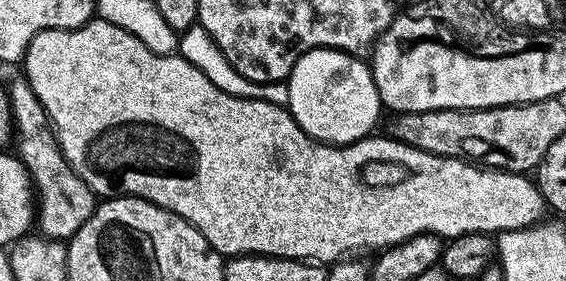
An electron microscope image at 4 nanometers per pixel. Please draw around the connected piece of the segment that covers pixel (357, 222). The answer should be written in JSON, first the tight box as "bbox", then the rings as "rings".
{"bbox":[21,17,545,265],"rings":[[[98,17],[92,18],[89,23],[82,23],[80,27],[74,27],[71,31],[64,27],[50,27],[47,31],[38,31],[33,37],[33,41],[27,46],[27,54],[21,60],[21,67],[24,67],[25,78],[33,89],[33,93],[37,97],[39,106],[43,107],[47,114],[47,120],[51,123],[51,129],[55,132],[55,140],[59,142],[59,148],[63,150],[63,156],[68,165],[73,169],[73,173],[77,173],[77,177],[81,177],[81,181],[85,181],[85,185],[89,185],[89,189],[94,191],[99,197],[118,197],[121,195],[135,195],[139,199],[147,199],[150,203],[155,203],[159,207],[169,209],[173,213],[177,213],[185,221],[189,221],[199,232],[205,237],[205,241],[209,241],[209,245],[220,255],[224,257],[238,257],[240,255],[253,255],[256,257],[270,257],[273,259],[297,259],[300,261],[310,261],[316,265],[332,265],[342,260],[344,257],[354,256],[354,251],[375,251],[374,253],[382,252],[388,247],[396,247],[398,243],[404,243],[411,237],[418,235],[432,234],[442,237],[444,240],[450,241],[456,239],[458,235],[465,233],[477,233],[478,231],[486,231],[488,233],[498,233],[501,231],[516,231],[517,229],[525,229],[526,227],[533,227],[536,223],[544,218],[545,204],[543,202],[543,195],[540,193],[534,178],[528,177],[526,174],[517,171],[496,171],[478,166],[473,163],[466,163],[464,159],[446,159],[443,155],[430,155],[427,151],[422,151],[416,147],[410,147],[403,142],[402,138],[395,137],[395,139],[375,139],[376,137],[368,137],[359,139],[356,143],[345,143],[342,145],[332,145],[330,143],[321,143],[319,140],[309,137],[301,129],[301,125],[297,125],[297,121],[291,115],[290,110],[286,106],[279,106],[277,104],[270,104],[265,100],[246,99],[245,97],[230,96],[229,93],[222,92],[217,86],[205,77],[205,73],[201,73],[196,65],[190,64],[189,61],[182,58],[178,53],[173,55],[158,55],[153,53],[151,49],[146,48],[141,41],[137,41],[137,37],[133,37],[133,33],[125,33],[125,29],[121,29],[117,25],[113,25],[109,21],[100,19]]]}

